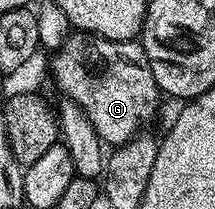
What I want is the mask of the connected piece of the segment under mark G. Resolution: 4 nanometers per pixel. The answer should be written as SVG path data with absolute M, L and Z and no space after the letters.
M74 30L51 56L54 57L50 60L50 72L59 90L90 120L103 145L128 142L145 125L145 120L153 118L160 93L141 43L109 40Z

